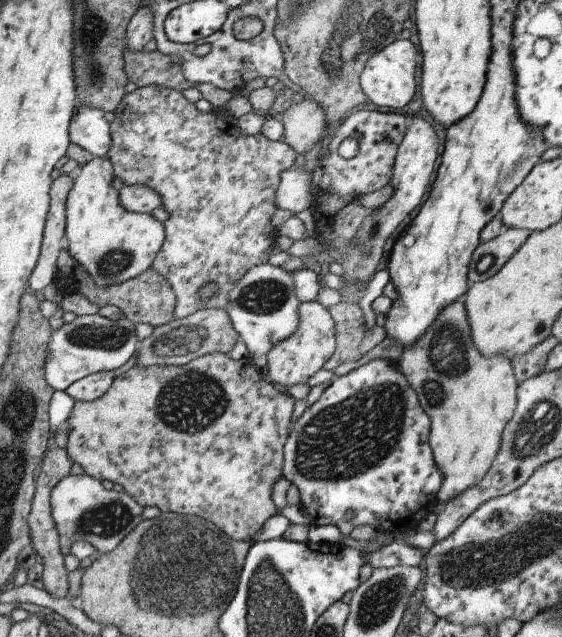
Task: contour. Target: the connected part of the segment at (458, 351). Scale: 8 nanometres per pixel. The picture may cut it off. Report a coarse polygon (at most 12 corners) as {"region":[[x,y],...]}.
{"region":[[462,299],[397,363],[428,415],[447,505],[489,471],[516,405]]}

